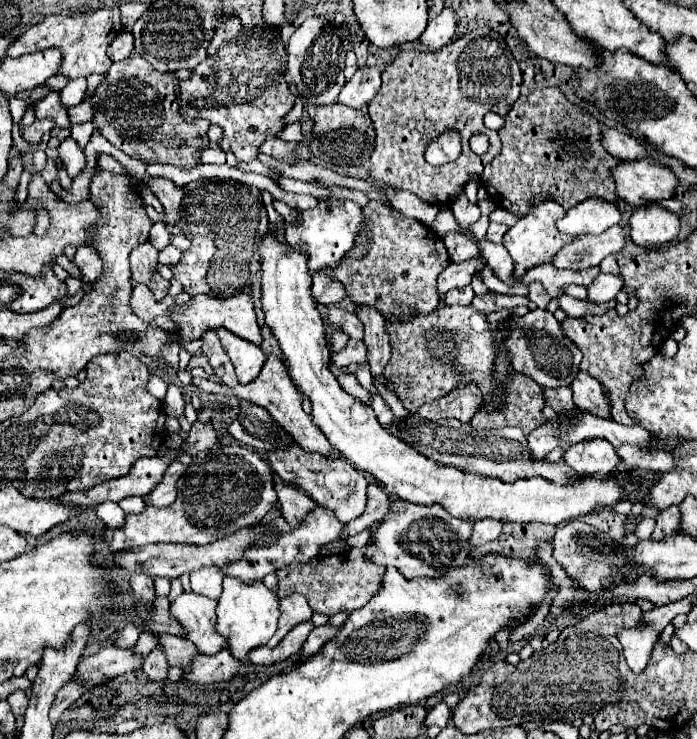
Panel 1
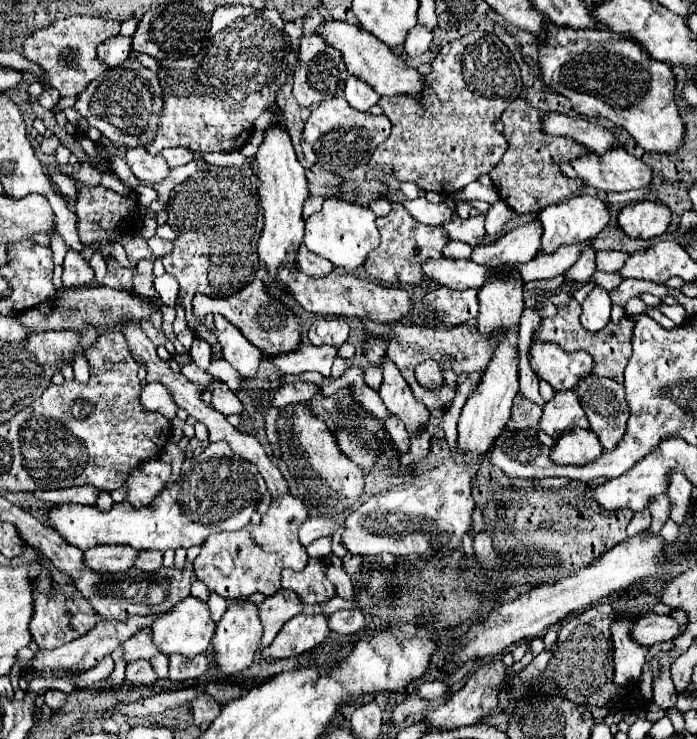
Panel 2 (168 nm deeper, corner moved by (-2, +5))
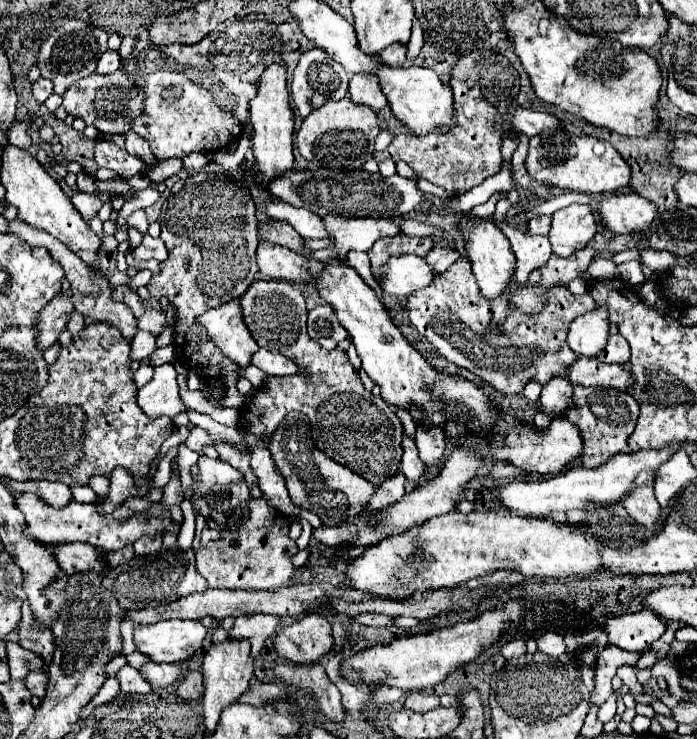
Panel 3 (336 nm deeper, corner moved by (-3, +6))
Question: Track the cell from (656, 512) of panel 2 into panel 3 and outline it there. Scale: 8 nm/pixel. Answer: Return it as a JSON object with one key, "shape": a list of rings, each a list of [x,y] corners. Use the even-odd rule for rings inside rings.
{"shape":[[[639,486],[631,490],[631,494],[627,494],[627,498],[623,500],[623,506],[635,522],[645,526],[655,526],[661,514],[661,506],[655,500],[651,486]]]}

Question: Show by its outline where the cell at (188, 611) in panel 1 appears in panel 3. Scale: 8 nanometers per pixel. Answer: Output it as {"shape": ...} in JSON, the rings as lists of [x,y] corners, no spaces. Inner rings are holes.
{"shape":[[[161,620],[155,624],[135,626],[133,642],[137,650],[149,656],[153,662],[183,662],[201,648],[205,634],[207,634],[207,628],[197,620]]]}

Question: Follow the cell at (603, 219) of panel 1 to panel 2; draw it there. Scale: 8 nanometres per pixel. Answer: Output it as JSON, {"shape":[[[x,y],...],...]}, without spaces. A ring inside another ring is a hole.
{"shape":[[[574,195],[564,203],[550,205],[546,209],[542,209],[540,219],[542,219],[542,225],[544,225],[542,251],[550,253],[550,251],[556,251],[560,245],[578,245],[578,243],[584,243],[590,237],[596,237],[608,225],[610,211],[608,211],[608,203],[598,199],[598,197]]]}

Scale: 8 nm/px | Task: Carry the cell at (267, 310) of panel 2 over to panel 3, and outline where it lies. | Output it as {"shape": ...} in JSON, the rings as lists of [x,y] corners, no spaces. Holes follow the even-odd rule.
{"shape":[[[255,280],[241,296],[241,310],[255,342],[261,348],[291,358],[299,372],[281,377],[270,375],[261,390],[255,390],[251,400],[243,402],[237,428],[271,440],[285,414],[299,410],[309,418],[315,430],[313,444],[317,450],[323,450],[323,454],[375,486],[395,476],[403,456],[403,424],[393,406],[383,400],[373,400],[373,394],[363,388],[357,370],[341,348],[325,350],[309,338],[301,286],[279,280]]]}

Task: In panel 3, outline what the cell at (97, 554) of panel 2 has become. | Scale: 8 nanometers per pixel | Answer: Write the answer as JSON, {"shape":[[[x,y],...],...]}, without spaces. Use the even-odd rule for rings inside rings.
{"shape":[[[59,544],[59,546],[53,546],[51,552],[55,554],[55,560],[59,562],[59,568],[71,576],[75,572],[85,572],[85,570],[91,570],[91,572],[101,572],[105,568],[105,562],[103,562],[103,554],[93,548],[93,546],[87,546],[87,544]]]}

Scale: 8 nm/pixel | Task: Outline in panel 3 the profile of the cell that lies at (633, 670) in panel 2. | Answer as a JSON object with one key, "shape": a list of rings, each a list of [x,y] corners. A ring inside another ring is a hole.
{"shape":[[[605,646],[605,650],[601,650],[599,656],[597,656],[597,666],[595,666],[595,690],[593,690],[589,702],[591,702],[593,706],[603,704],[605,698],[613,692],[611,680],[613,680],[617,668],[623,666],[623,664],[635,666],[637,660],[639,660],[639,654],[635,654],[635,652],[623,652],[621,648]]]}

